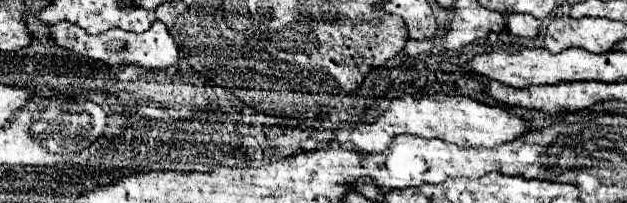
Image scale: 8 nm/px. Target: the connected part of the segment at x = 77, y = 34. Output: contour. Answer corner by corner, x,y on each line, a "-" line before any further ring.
59,21
59,23
49,25
49,39
57,47
67,49
73,55
81,55
81,57
87,57
87,59
103,61
103,63
121,63
127,57
141,57
141,63
147,69
167,69
167,67
177,65
177,61
179,61
179,47
161,21
155,21
151,25
151,29
147,29
143,33
109,29
109,31
99,33
99,35
89,35
89,33
85,33
85,29
81,29
75,23

